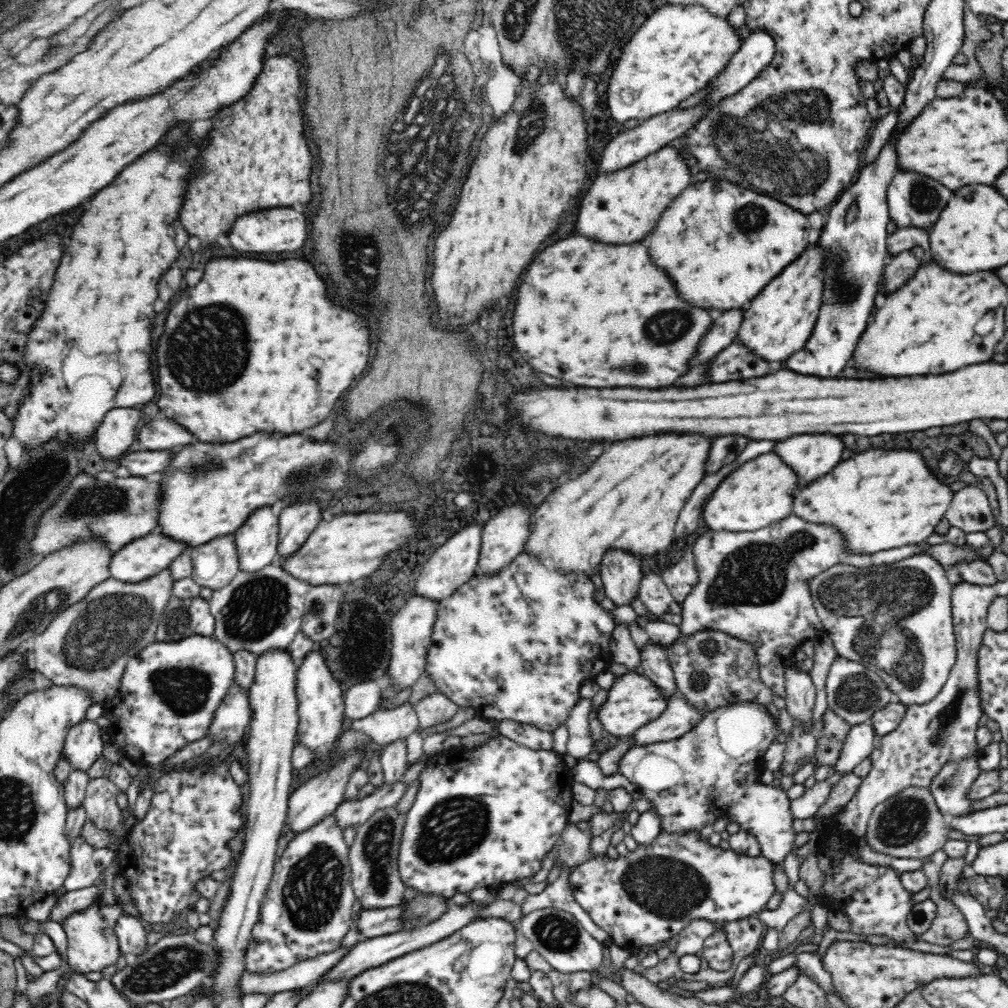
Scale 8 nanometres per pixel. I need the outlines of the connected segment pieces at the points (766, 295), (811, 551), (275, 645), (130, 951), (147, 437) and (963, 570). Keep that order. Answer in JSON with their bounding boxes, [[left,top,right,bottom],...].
[[734,244,824,362],[681,514,929,698],[209,563,311,658],[115,914,149,956],[138,420,194,450],[942,559,996,588]]

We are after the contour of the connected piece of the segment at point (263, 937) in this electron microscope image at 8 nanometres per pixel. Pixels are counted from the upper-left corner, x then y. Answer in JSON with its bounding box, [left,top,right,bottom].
[244,814,356,975]

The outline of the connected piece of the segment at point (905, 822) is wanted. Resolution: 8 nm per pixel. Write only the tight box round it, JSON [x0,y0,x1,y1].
[863,788,948,859]

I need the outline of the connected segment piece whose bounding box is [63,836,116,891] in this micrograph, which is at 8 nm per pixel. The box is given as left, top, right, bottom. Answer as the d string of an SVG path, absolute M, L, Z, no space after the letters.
M78 836L71 844L69 858L70 874L66 874L63 886L67 891L80 890L98 884L103 872L112 864L116 852L110 849L94 848Z

